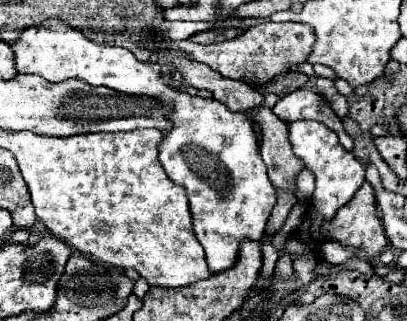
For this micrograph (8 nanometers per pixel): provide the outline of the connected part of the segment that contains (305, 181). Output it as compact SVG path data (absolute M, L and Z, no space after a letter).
M304 168L304 170L300 172L298 180L296 180L296 186L298 186L296 196L298 196L300 200L308 200L308 198L312 196L314 188L316 188L316 184L314 184L314 174L312 174L310 170L306 170L306 168Z

